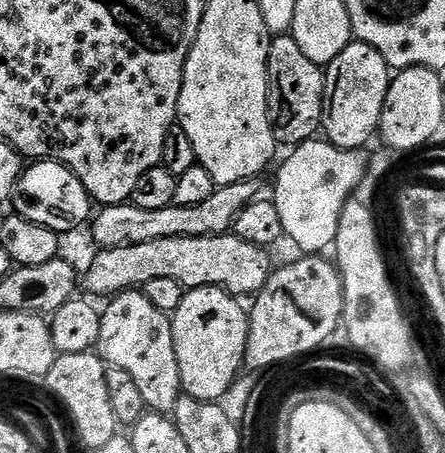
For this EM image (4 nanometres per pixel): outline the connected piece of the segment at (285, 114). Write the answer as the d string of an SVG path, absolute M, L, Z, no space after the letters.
M276 35L268 42L268 118L270 119L270 131L274 135L277 146L295 147L303 143L303 141L313 140L321 132L322 111L324 110L324 69L316 65L302 52L302 47L298 47L298 43L290 35Z

